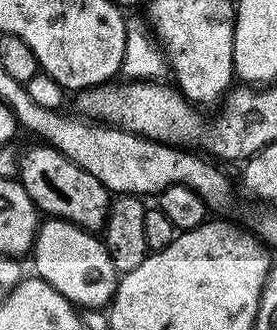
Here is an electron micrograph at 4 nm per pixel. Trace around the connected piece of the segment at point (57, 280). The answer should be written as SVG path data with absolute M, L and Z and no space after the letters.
M46 218L37 228L31 260L36 278L47 281L64 299L78 308L105 309L117 292L119 272L107 253L104 242L96 234L84 231L64 219Z

